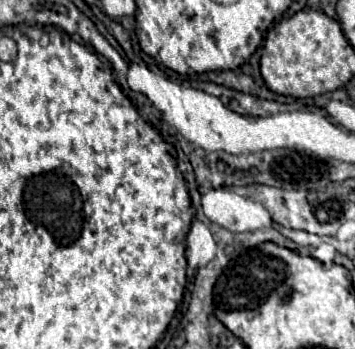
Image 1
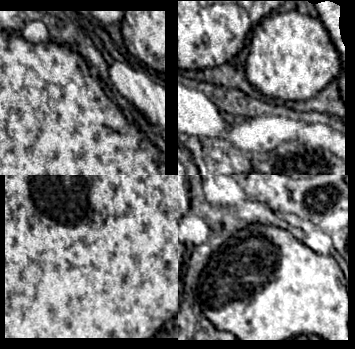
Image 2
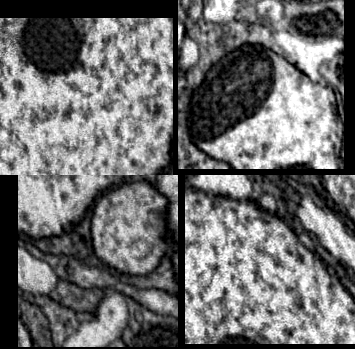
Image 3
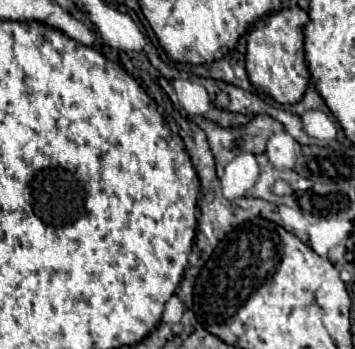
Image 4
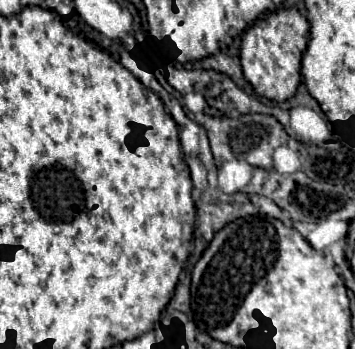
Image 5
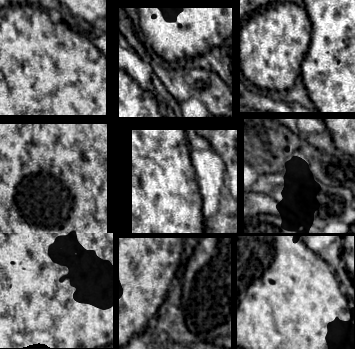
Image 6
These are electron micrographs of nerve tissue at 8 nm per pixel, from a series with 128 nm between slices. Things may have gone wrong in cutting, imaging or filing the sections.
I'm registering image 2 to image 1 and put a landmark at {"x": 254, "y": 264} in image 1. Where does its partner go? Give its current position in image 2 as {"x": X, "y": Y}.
{"x": 246, "y": 255}

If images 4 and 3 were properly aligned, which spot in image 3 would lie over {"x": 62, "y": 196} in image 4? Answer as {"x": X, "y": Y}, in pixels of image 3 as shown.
{"x": 57, "y": 39}

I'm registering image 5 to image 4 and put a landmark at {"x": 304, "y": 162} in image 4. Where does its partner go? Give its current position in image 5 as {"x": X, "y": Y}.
{"x": 304, "y": 162}

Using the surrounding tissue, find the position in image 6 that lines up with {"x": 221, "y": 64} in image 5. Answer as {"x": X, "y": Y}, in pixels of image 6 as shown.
{"x": 216, "y": 72}

